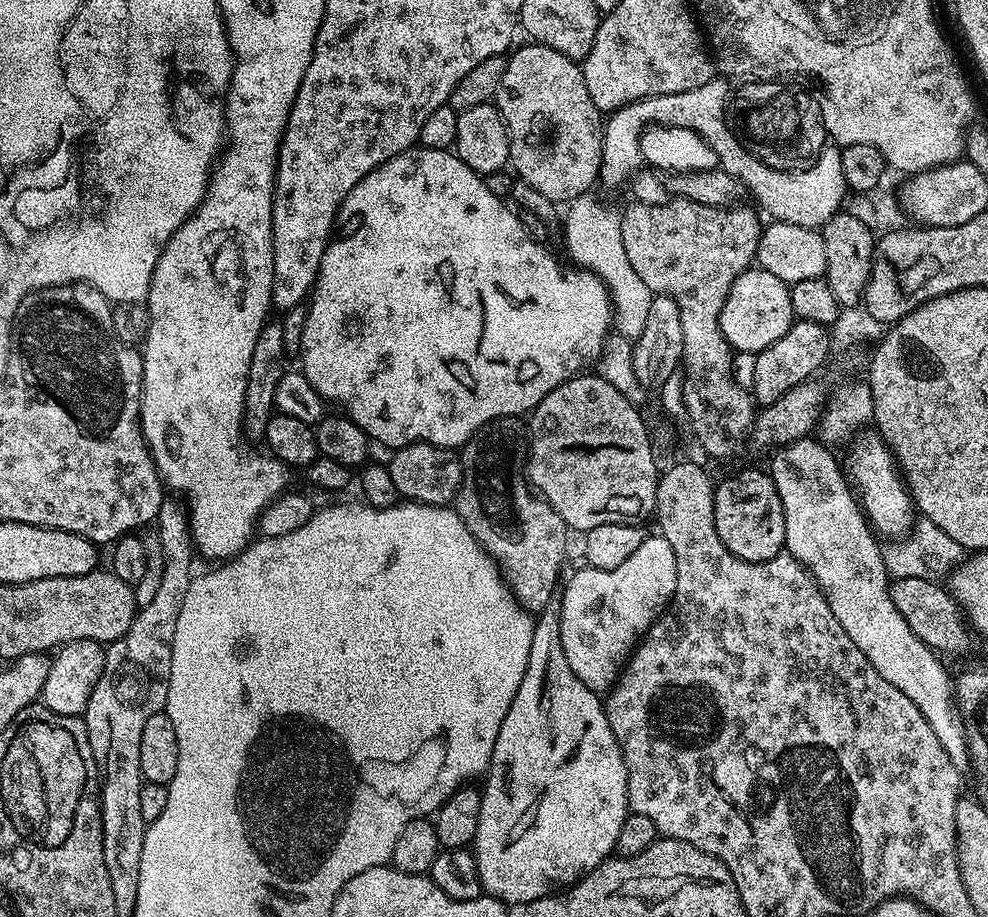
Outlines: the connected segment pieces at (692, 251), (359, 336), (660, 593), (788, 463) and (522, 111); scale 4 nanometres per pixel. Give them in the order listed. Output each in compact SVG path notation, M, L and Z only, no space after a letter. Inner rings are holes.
M669 198L662 205L630 204L620 216L622 246L626 246L626 258L630 258L630 266L634 266L638 278L646 282L650 291L658 296L674 298L674 302L678 302L678 312L682 314L682 377L686 420L692 423L696 431L694 440L702 444L709 458L713 461L728 460L749 439L754 419L754 397L733 376L734 353L720 329L720 315L726 294L730 294L730 286L734 286L734 278L753 267L762 220L750 209L741 206L715 208L702 202L679 198Z
M413 146L400 152L366 174L366 178L350 190L340 207L339 219L356 225L345 236L337 235L322 254L316 286L306 306L306 326L302 330L298 353L299 367L320 397L329 405L337 404L340 407L337 409L354 421L369 441L376 443L377 440L388 450L405 448L407 444L433 444L459 450L482 426L504 416L520 418L523 412L524 415L531 413L538 402L542 402L542 398L546 398L546 394L550 394L550 390L558 387L563 380L591 369L588 367L599 361L604 341L613 331L614 317L614 301L604 281L586 268L563 268L559 258L551 252L551 247L530 238L519 215L501 197L490 194L484 177L470 170L470 166L466 166L455 151Z
M648 534L622 566L615 570L584 566L566 584L567 580L560 596L560 637L566 662L591 692L607 693L648 627L672 602L676 592L674 550L664 536Z
M795 440L771 453L770 475L778 490L778 498L782 498L782 510L786 514L785 549L814 577L834 618L838 618L838 626L842 626L850 642L854 642L854 646L866 654L866 662L870 662L870 666L874 666L874 670L878 670L878 674L882 674L882 678L886 678L894 690L902 690L902 694L906 694L906 698L910 698L910 702L922 710L922 718L930 722L930 730L934 730L938 742L942 742L942 750L946 750L952 765L961 770L967 769L970 764L968 736L964 732L964 719L956 708L953 673L944 669L945 661L930 646L926 646L926 642L922 642L914 630L910 630L906 618L902 618L898 606L894 606L888 593L890 577L884 565L882 546L876 542L877 537L846 479L841 461L840 464L836 461L827 443L817 440Z
M527 43L507 57L506 74L502 74L502 86L498 86L494 101L508 131L510 164L516 167L515 175L534 186L538 194L546 194L553 202L571 202L591 193L592 183L600 179L605 121L598 106L594 106L594 98L590 98L590 90L586 90L583 67L550 46Z

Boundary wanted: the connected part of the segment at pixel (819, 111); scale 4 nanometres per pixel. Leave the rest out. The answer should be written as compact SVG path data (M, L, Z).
M808 72L806 79L792 79L796 80L768 80L765 84L760 78L753 79L752 88L740 88L737 92L735 89L726 109L728 123L732 125L732 131L742 142L742 146L746 146L750 154L766 162L766 166L783 172L807 168L824 151L826 145L832 141L832 128L828 128L828 112L824 112L824 108L836 108L836 100L832 100L832 76Z

